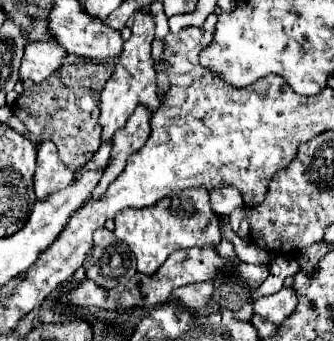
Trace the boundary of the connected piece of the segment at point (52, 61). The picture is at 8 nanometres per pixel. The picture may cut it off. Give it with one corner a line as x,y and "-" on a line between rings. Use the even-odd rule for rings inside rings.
29,42
19,68
19,78
41,82
61,66
63,56
65,56
65,50
59,44

